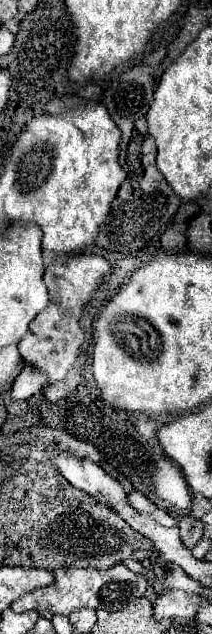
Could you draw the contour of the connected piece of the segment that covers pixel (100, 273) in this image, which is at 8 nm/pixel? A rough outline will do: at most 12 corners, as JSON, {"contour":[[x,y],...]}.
{"contour":[[43,251],[49,305],[17,345],[49,383],[73,367],[81,313],[111,273],[97,254]]}

